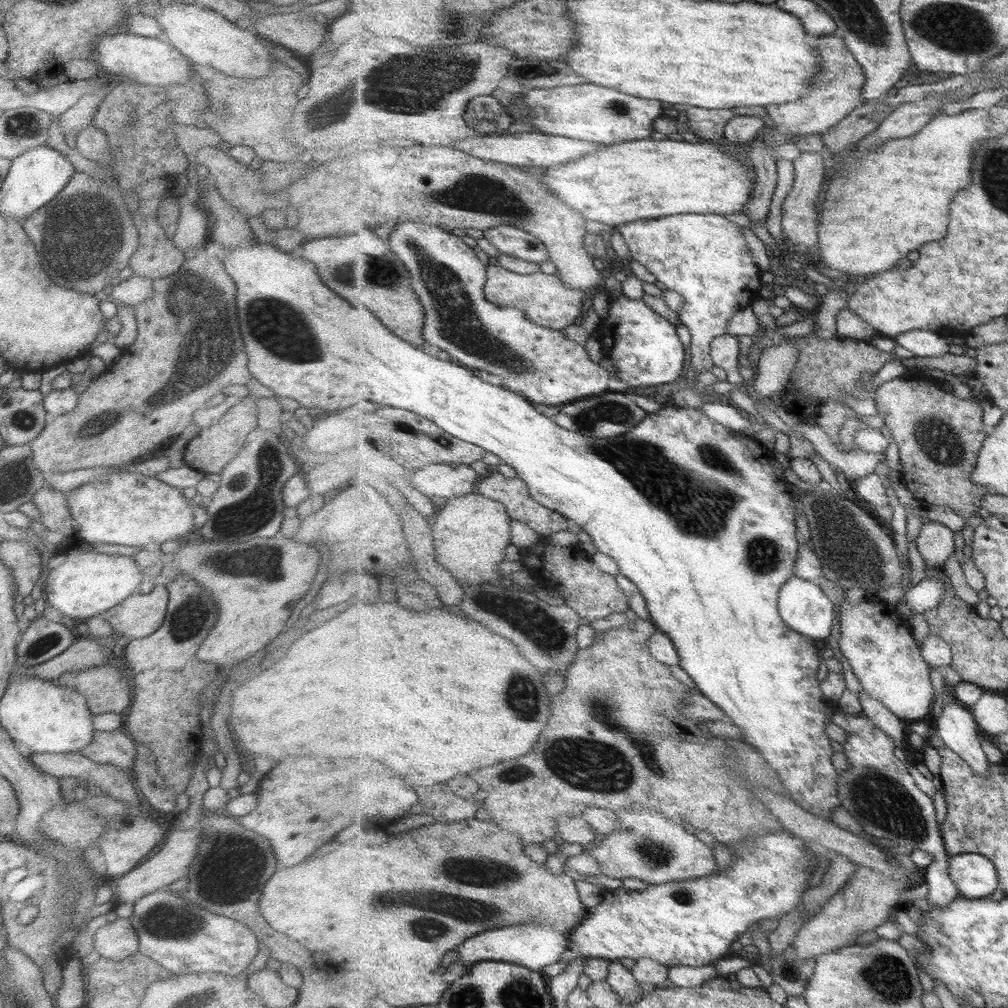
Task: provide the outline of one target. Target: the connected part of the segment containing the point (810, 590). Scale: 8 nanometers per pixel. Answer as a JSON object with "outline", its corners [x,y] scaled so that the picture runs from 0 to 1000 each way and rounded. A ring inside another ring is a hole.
{"outline":[[[788,571],[778,580],[774,608],[784,622],[807,636],[820,635],[825,631],[829,603],[812,577]]]}

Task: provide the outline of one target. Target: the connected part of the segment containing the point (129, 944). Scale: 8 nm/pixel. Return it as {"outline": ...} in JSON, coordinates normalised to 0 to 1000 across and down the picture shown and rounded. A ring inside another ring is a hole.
{"outline":[[[116,911],[95,925],[93,938],[101,951],[119,953],[137,944],[137,927],[129,913]]]}

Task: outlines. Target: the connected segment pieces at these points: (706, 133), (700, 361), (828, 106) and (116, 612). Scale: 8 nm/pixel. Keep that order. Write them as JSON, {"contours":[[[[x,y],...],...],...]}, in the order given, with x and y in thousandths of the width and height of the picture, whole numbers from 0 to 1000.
{"contours":[[[[683,106],[683,124],[691,135],[701,140],[720,137],[722,122],[731,115],[728,108]]],[[[674,212],[667,214],[658,214],[653,217],[639,217],[639,218],[629,218],[629,220],[623,220],[623,222],[617,222],[613,226],[621,236],[622,242],[625,243],[625,248],[628,250],[627,256],[638,262],[648,271],[653,278],[658,280],[665,288],[673,289],[679,296],[681,296],[681,304],[675,308],[674,314],[677,317],[678,321],[681,322],[687,331],[687,367],[690,369],[692,373],[697,367],[705,367],[708,365],[709,357],[707,355],[706,340],[709,339],[710,334],[718,333],[722,331],[722,322],[726,315],[732,312],[732,310],[747,304],[747,302],[754,298],[756,295],[754,293],[754,288],[758,284],[758,281],[755,278],[756,268],[750,264],[748,259],[748,254],[744,250],[744,244],[736,232],[736,224],[730,222],[729,219],[722,218],[721,215],[716,213],[705,213],[705,212]]],[[[830,35],[816,36],[811,40],[811,45],[815,52],[817,64],[815,74],[809,79],[809,87],[791,101],[780,104],[762,106],[766,119],[772,127],[784,135],[800,135],[802,133],[814,133],[823,131],[829,123],[833,123],[839,115],[843,115],[849,107],[859,104],[857,91],[860,86],[860,71],[857,64],[849,58],[839,39]]],[[[156,577],[147,589],[133,587],[117,601],[97,611],[107,616],[115,627],[129,634],[140,634],[155,627],[165,611],[168,591],[166,580]]]]}

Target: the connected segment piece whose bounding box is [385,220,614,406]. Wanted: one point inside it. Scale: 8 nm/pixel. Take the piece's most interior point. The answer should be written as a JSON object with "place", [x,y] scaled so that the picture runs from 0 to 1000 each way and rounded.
{"place":[539,360]}

